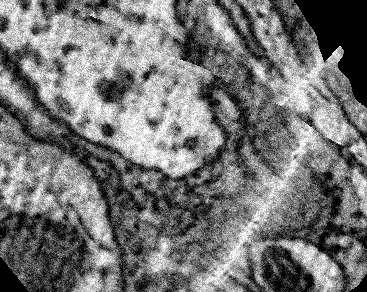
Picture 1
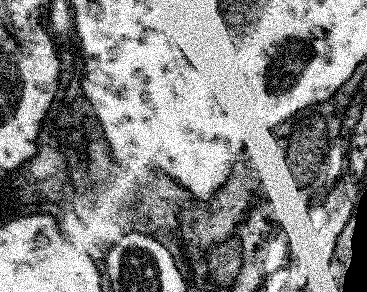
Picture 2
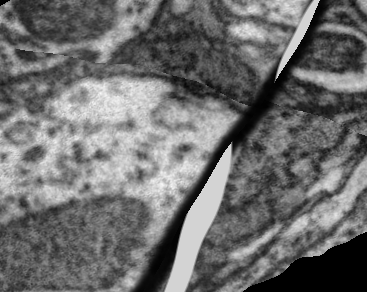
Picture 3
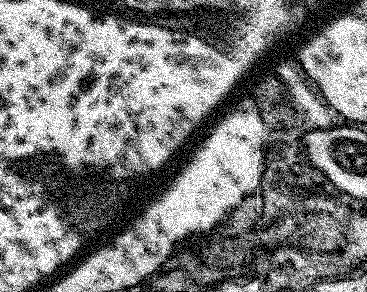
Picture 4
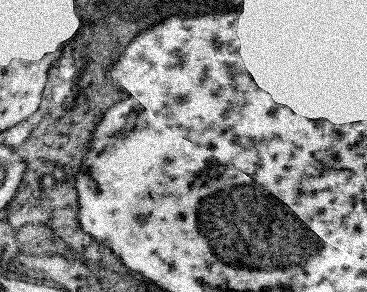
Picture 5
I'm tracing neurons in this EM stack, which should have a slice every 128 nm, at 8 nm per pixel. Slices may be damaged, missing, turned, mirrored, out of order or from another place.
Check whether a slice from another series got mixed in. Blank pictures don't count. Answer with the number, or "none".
none

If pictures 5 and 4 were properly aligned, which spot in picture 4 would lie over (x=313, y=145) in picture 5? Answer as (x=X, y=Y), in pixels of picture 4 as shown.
(x=58, y=150)

